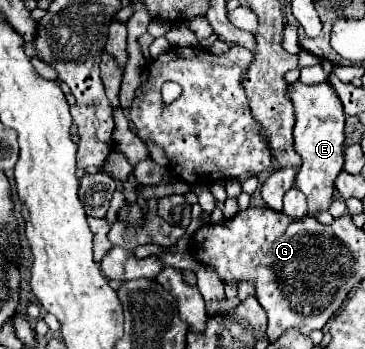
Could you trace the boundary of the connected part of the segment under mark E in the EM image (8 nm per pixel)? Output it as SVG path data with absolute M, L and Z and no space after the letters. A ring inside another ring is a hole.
M301 81L291 83L287 89L293 105L295 105L295 151L301 155L301 169L295 179L295 187L307 197L309 215L317 215L319 211L327 211L333 203L335 193L335 177L343 171L345 165L345 113L339 105L339 97L335 97L335 89L327 83L319 85L303 85Z

